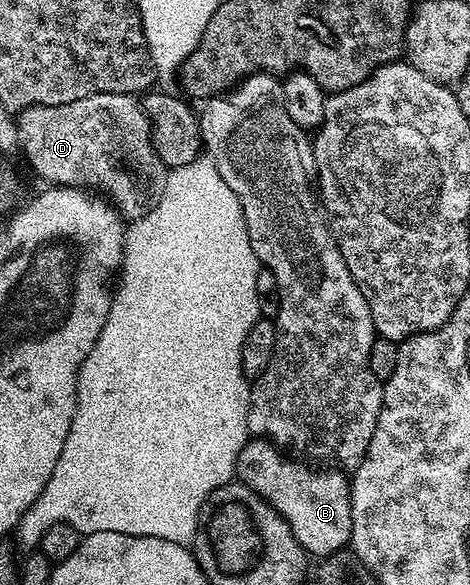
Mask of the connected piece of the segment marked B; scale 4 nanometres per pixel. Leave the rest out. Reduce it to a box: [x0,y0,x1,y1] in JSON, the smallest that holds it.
[235,438,351,557]

